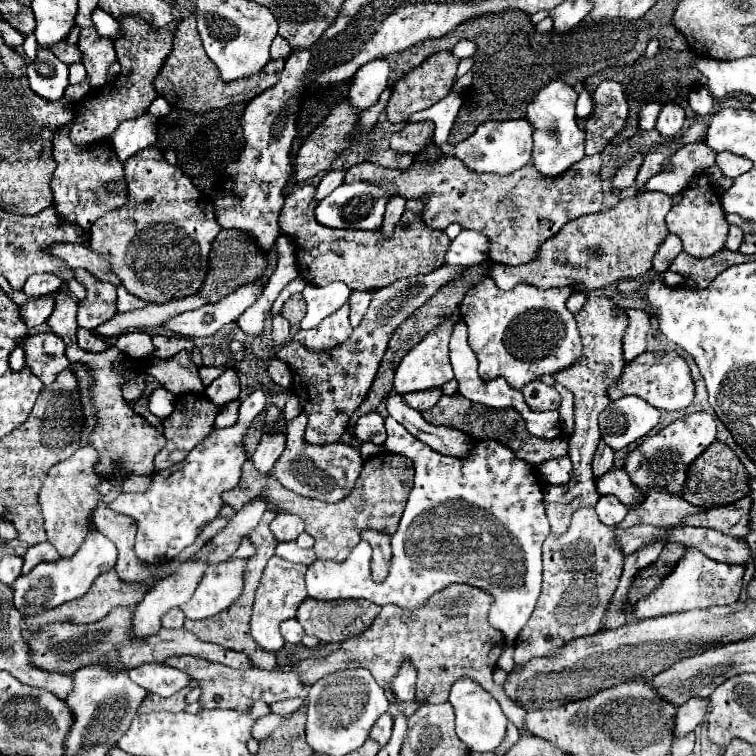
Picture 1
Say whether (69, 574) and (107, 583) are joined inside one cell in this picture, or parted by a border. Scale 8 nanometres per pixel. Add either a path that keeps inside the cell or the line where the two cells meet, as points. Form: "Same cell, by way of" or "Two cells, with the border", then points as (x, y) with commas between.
Two cells, with the border (24, 617), (42, 614), (47, 610), (55, 609), (61, 604), (82, 598), (83, 594), (89, 591), (93, 582), (102, 573), (114, 569)

